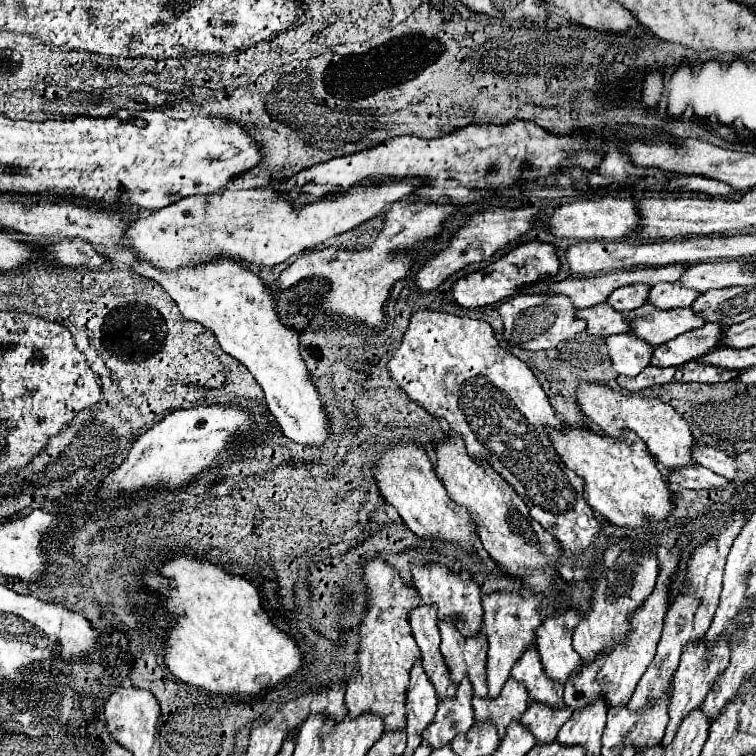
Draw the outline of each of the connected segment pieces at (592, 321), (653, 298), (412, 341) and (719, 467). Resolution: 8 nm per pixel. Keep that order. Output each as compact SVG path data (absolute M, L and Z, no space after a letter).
M607 303L589 307L589 309L581 309L579 317L587 321L587 333L597 335L597 337L609 337L609 335L619 335L619 333L631 331L625 313L615 311Z
M657 283L649 293L649 303L659 309L675 309L675 307L691 307L691 303L701 293L695 289L687 289L679 283Z
M419 309L411 315L401 345L389 359L387 369L391 379L409 395L411 401L421 405L425 411L447 419L449 427L463 437L467 453L481 455L483 461L489 461L489 465L509 481L529 507L531 517L557 537L565 553L583 553L587 543L599 535L601 521L597 521L593 509L583 499L583 481L579 481L579 477L559 461L545 433L545 427L563 429L563 423L555 417L555 411L533 371L499 345L487 321Z
M695 445L693 447L693 461L711 469L713 473L721 475L721 477L727 477L727 479L733 479L737 475L737 463L727 457L723 451L715 449L715 447L709 447L709 445Z

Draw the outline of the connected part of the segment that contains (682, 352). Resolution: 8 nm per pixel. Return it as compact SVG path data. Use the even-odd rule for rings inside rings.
M705 323L701 329L695 329L693 333L683 333L681 337L665 345L659 345L653 353L651 365L657 367L683 365L711 353L721 345L723 345L723 327L719 323Z

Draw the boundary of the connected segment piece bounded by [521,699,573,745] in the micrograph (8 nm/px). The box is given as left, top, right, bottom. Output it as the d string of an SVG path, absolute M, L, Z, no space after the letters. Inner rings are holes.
M529 699L529 709L523 713L521 723L535 735L537 743L553 743L561 725L571 717L571 707L549 707L541 701Z

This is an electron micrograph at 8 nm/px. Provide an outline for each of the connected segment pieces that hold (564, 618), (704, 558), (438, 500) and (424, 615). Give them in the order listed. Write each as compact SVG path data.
M567 607L549 615L535 631L543 669L553 681L565 683L571 671L581 663L579 653L571 645L571 635L579 619L577 609Z
M745 507L741 511L733 511L731 515L731 523L725 523L725 531L717 533L715 537L711 537L709 541L705 541L703 545L697 545L695 551L691 553L689 565L687 565L687 573L685 573L685 587L681 591L675 593L675 599L665 615L665 627L661 633L661 641L657 645L657 653L655 659L651 661L649 669L643 673L633 697L629 699L629 709L641 709L641 705L647 705L647 701L657 699L665 693L665 689L669 687L673 673L679 665L679 657L681 657L681 649L685 647L687 641L703 637L711 625L713 613L717 609L719 603L719 595L721 595L721 579L723 579L723 567L725 567L725 559L729 553L731 543L735 541L735 537L739 535L741 527L745 525L745 521L751 517L751 509Z
M399 443L399 445L385 447L379 453L379 461L377 461L373 473L377 477L377 487L379 487L381 495L397 509L403 523L413 533L423 535L423 537L435 535L445 541L457 541L467 553L477 551L475 549L477 531L475 531L473 519L469 519L469 513L465 507L457 505L449 497L449 493L437 479L433 465L421 445Z
M419 605L409 611L409 623L413 629L413 637L421 649L421 661L425 665L425 673L429 679L433 679L433 685L437 689L437 697L453 697L455 685L449 679L447 663L439 651L439 617L437 617L437 605Z

